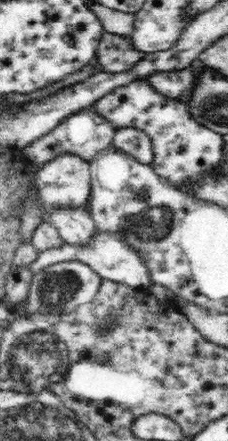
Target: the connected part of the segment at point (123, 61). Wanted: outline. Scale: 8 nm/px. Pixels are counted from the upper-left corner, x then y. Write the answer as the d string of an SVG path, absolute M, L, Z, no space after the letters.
M106 32L96 53L96 59L102 71L126 71L144 54L132 49L129 36L120 36Z

